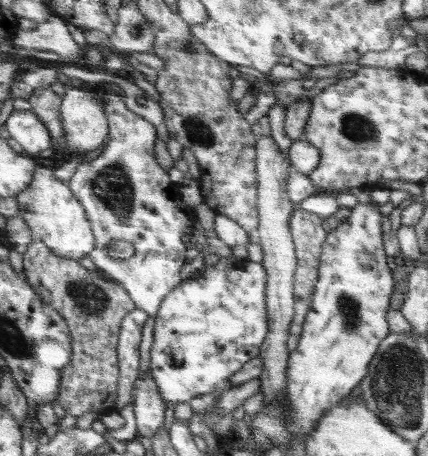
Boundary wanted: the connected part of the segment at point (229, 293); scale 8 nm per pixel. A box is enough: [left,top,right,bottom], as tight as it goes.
[149,260,269,405]

